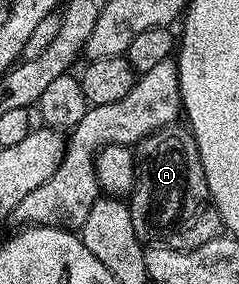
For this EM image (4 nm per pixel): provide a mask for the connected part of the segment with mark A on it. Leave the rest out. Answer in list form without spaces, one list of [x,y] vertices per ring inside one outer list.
[[[165,127],[155,129],[149,137],[136,142],[136,186],[130,194],[130,208],[134,231],[142,239],[155,239],[174,249],[193,249],[210,239],[221,236],[222,222],[220,212],[212,202],[206,183],[206,171],[202,171],[202,159],[191,132],[187,128]]]

